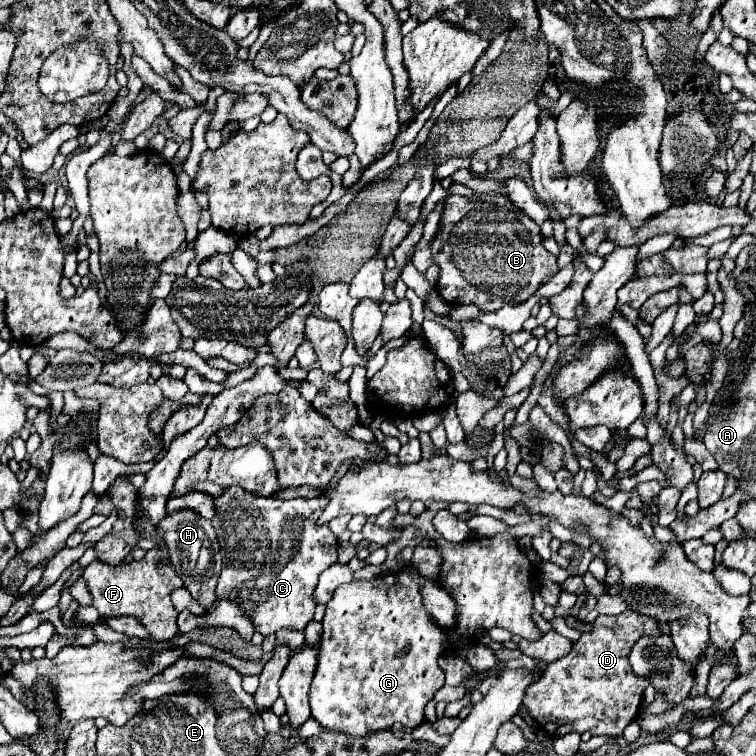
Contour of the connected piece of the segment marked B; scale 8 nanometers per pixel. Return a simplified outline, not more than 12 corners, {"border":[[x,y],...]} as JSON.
{"border":[[449,195],[431,245],[451,305],[525,303],[557,271],[509,197]]}

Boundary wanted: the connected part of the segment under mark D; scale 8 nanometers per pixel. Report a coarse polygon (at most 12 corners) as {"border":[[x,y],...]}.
{"border":[[627,609],[599,615],[527,689],[551,737],[623,735],[651,683],[629,653],[659,637]]}

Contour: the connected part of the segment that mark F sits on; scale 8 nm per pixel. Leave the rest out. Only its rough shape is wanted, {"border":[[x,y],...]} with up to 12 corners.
{"border":[[165,543],[83,577],[101,617],[131,615],[155,641],[177,635],[181,579]]}

